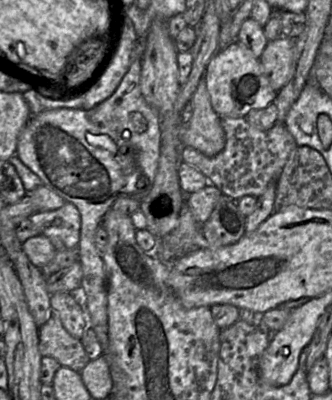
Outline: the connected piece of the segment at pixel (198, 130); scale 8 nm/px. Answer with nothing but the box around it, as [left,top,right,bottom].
[181,75,226,157]

